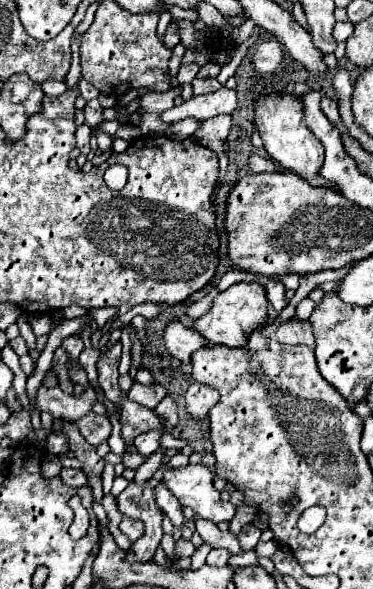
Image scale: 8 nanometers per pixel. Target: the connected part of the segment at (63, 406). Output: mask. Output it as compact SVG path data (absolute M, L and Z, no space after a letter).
M90 384L84 386L84 392L80 396L64 394L60 390L60 386L56 386L56 388L40 386L38 396L36 396L38 410L46 410L54 418L68 420L72 424L78 422L78 418L82 418L88 412L92 412L92 406L96 402L98 402L98 398L96 398L96 392L94 392L94 388Z

